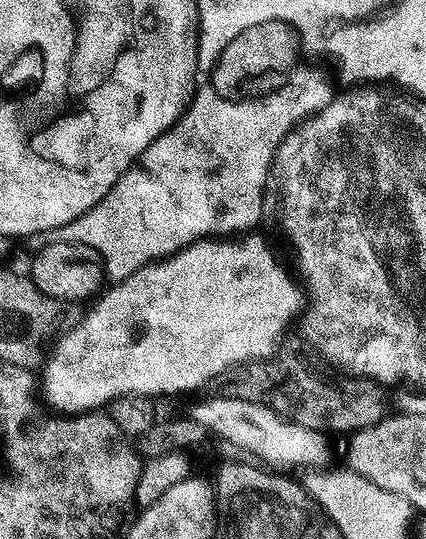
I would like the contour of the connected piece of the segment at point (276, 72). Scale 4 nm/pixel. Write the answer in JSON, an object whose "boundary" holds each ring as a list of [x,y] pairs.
{"boundary":[[[283,20],[260,22],[256,26],[248,26],[244,34],[228,42],[208,80],[216,94],[226,100],[253,100],[255,96],[266,96],[284,86],[294,69],[299,67],[298,56],[300,41],[290,25]]]}

